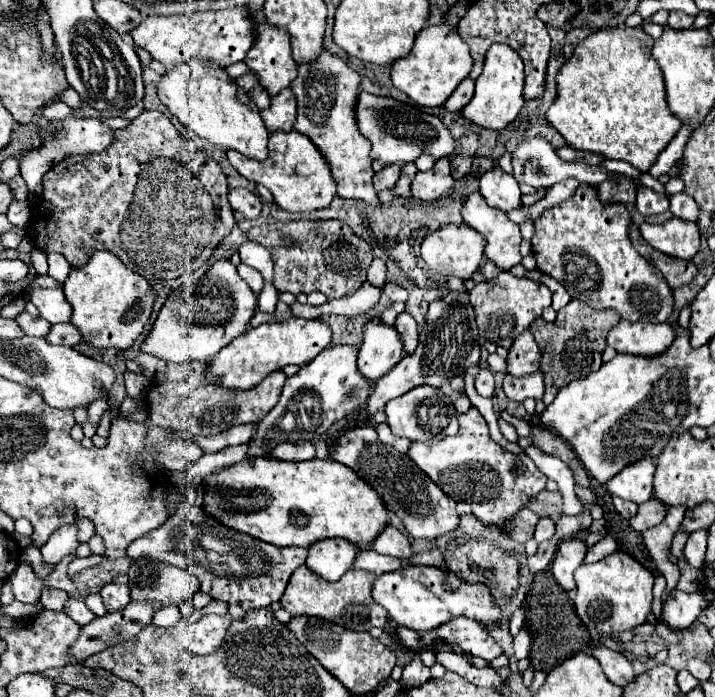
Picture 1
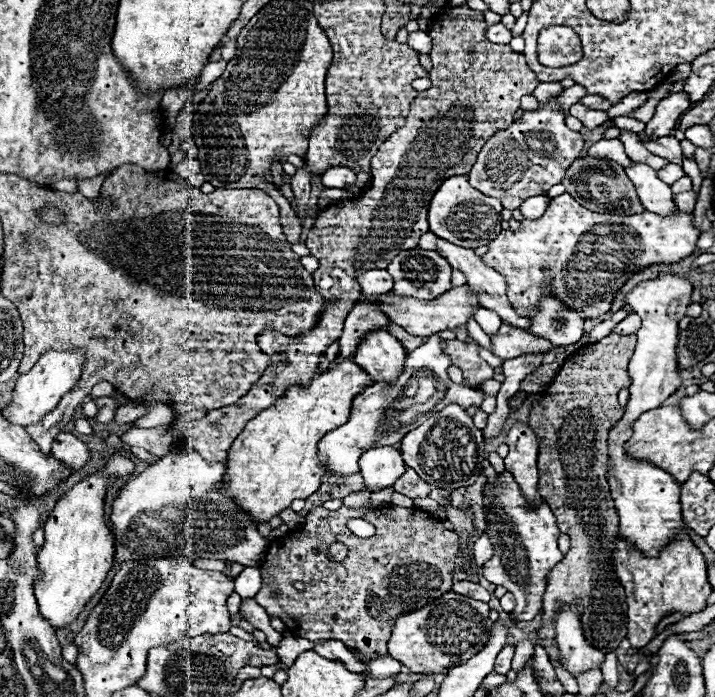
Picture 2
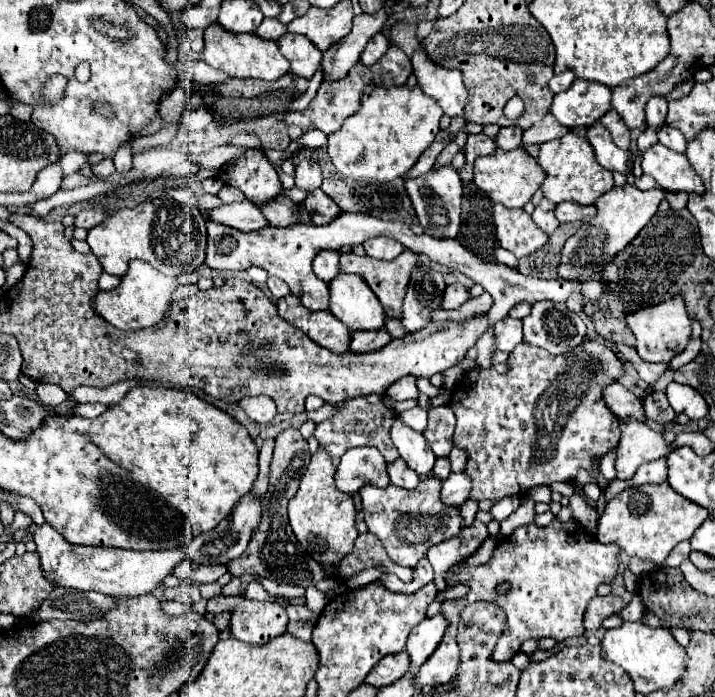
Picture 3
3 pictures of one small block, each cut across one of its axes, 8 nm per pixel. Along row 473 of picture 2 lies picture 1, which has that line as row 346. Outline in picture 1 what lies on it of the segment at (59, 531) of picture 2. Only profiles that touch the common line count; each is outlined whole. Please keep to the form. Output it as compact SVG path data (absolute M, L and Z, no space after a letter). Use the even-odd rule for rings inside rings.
M106 250L94 252L94 256L82 268L74 268L62 290L74 308L70 322L80 330L84 342L96 348L132 348L136 338L142 334L156 300L152 284L148 284L144 276L138 276L126 268L118 256L112 256L112 252Z

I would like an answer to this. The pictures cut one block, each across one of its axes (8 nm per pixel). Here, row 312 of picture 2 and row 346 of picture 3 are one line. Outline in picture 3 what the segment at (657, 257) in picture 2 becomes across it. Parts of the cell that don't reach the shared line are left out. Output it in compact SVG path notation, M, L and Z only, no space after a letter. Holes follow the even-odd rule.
M584 340L584 344L580 344L578 348L562 354L562 356L550 356L548 352L542 352L540 348L534 348L532 344L522 342L508 358L510 364L510 372L500 376L496 370L484 370L484 368L472 368L470 372L464 374L464 378L460 380L460 384L454 388L452 396L450 396L450 408L454 410L458 422L456 422L456 432L454 432L454 446L464 450L468 454L468 464L466 464L466 474L472 478L472 492L470 492L470 500L502 500L506 496L522 496L528 494L532 488L536 486L550 486L552 482L570 482L576 478L578 470L590 470L592 466L592 458L594 456L604 456L610 448L614 448L620 440L620 420L606 408L606 404L602 404L602 384L606 384L606 380L620 380L624 374L624 366L620 364L620 360L616 358L616 354L612 352L610 346L602 344L602 342L594 342L594 340Z

